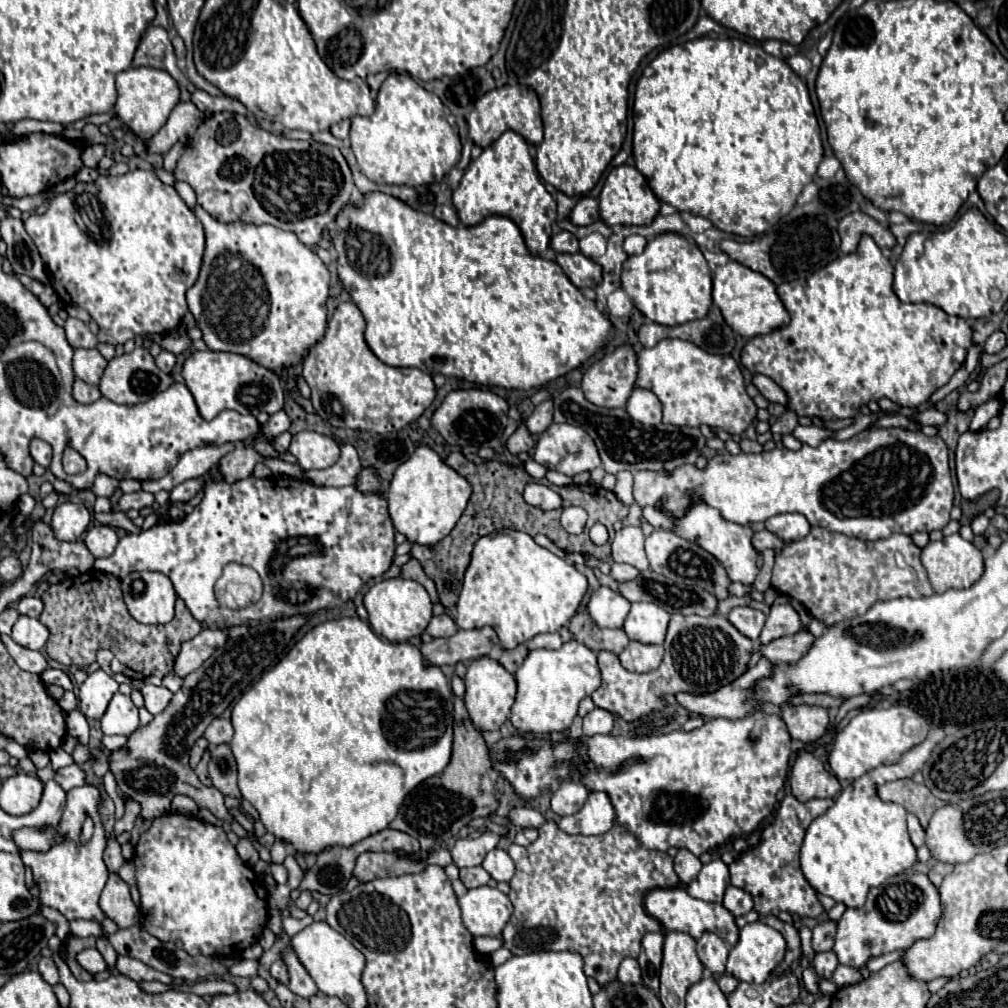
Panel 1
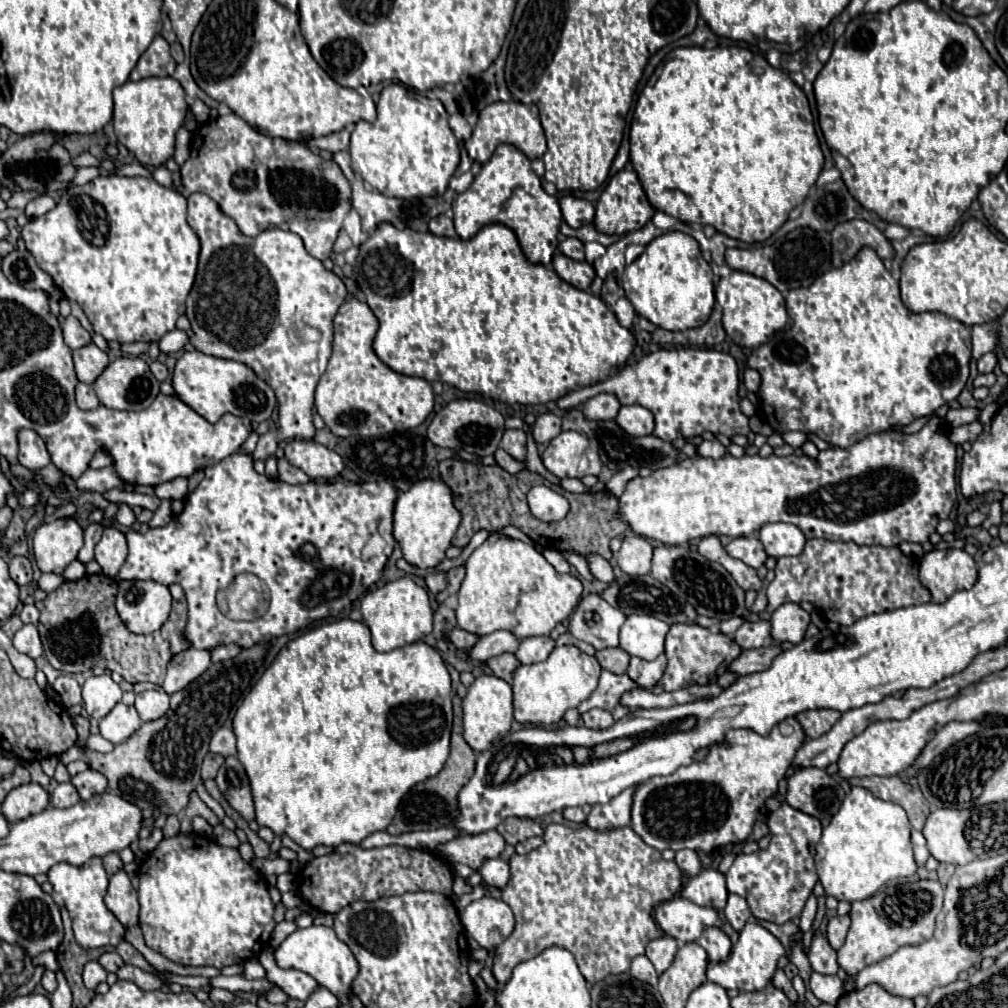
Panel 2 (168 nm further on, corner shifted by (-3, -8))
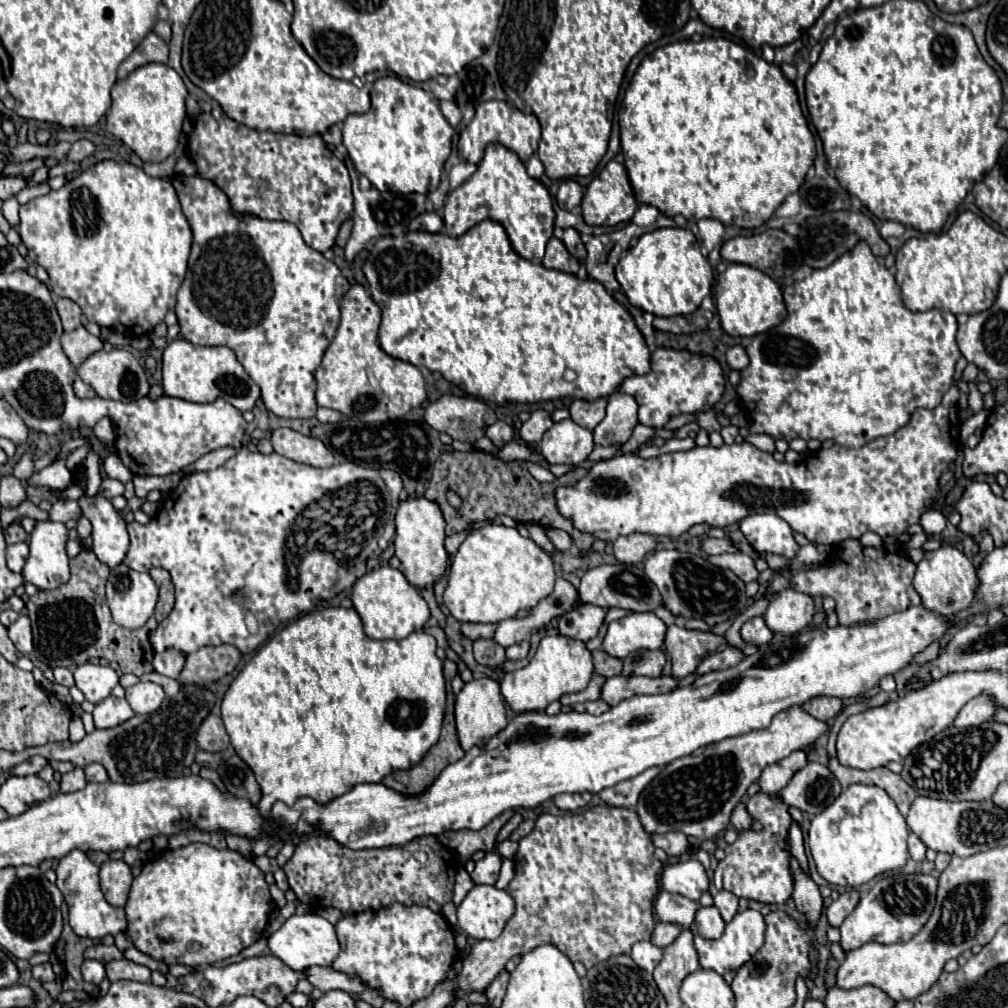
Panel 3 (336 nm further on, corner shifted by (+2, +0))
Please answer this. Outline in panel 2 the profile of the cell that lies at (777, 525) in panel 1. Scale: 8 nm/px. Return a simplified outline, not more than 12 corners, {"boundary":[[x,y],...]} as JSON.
{"boundary":[[766,524],[758,540],[772,558],[798,556],[806,538],[798,526]]}

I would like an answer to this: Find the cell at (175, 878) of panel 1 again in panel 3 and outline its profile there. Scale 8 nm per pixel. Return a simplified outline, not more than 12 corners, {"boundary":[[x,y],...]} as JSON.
{"boundary":[[191,842],[141,868],[135,948],[209,966],[265,932],[265,876]]}

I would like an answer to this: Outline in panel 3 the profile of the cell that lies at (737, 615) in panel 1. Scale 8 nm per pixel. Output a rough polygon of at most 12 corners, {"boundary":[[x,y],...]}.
{"boundary":[[761,616],[741,626],[745,644],[765,646],[773,632]]}

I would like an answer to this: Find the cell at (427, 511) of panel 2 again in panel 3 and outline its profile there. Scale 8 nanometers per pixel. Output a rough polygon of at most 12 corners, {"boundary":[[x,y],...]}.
{"boundary":[[427,498],[399,502],[395,556],[413,586],[447,566],[445,518]]}

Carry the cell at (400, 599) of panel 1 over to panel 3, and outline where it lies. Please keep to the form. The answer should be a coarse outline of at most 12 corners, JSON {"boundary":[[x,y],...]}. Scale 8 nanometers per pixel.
{"boundary":[[401,570],[359,578],[351,600],[373,640],[421,630],[429,606]]}

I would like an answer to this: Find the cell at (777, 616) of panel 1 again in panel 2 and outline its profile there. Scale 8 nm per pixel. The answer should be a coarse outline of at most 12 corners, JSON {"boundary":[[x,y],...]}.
{"boundary":[[800,604],[772,612],[774,642],[798,644],[810,624]]}

